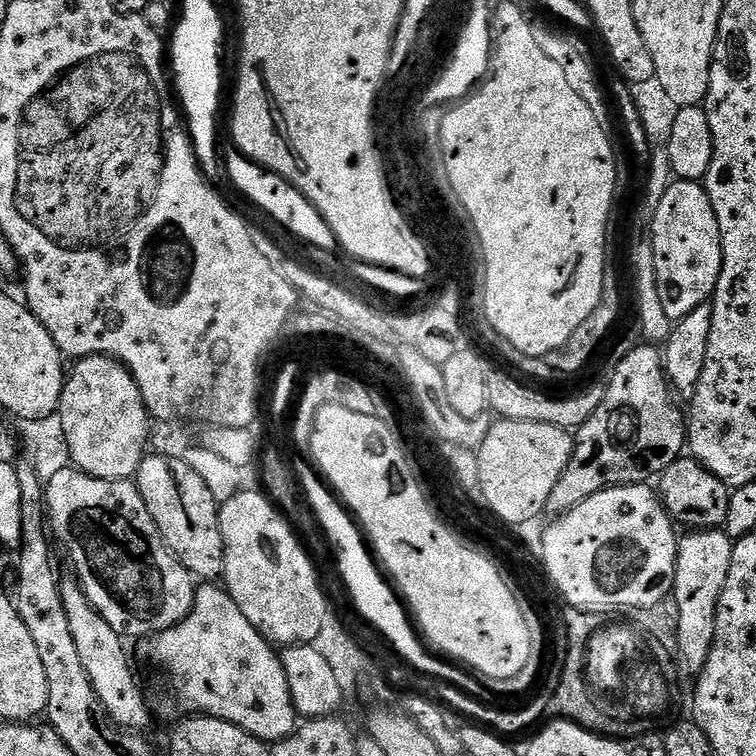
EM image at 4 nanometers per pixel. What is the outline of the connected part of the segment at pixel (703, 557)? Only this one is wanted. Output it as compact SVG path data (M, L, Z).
M720 528L692 530L684 535L679 537L676 546L674 585L674 599L678 606L676 633L680 647L679 659L683 667L688 667L692 674L699 674L704 669L708 651L712 648L712 640L716 637L718 598L722 586L726 586L726 574L730 574L734 541Z

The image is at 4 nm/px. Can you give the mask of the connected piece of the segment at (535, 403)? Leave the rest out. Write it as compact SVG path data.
M496 370L489 371L486 386L488 387L488 403L497 417L522 422L542 422L569 430L578 430L587 422L590 414L598 410L605 390L603 383L592 384L589 388L582 389L577 396L564 396L559 400L558 397L547 396L536 388L527 388L522 381L515 380L508 372L496 372Z

